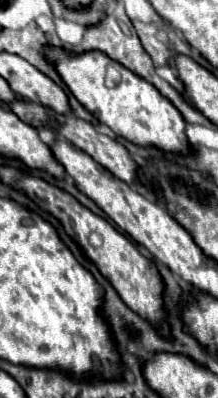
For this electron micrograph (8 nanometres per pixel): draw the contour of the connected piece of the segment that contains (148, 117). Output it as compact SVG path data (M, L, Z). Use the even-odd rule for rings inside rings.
M45 45L45 59L57 69L75 99L115 135L143 147L153 145L165 151L189 153L189 141L185 137L185 121L181 113L145 79L97 51L69 53L61 47Z

